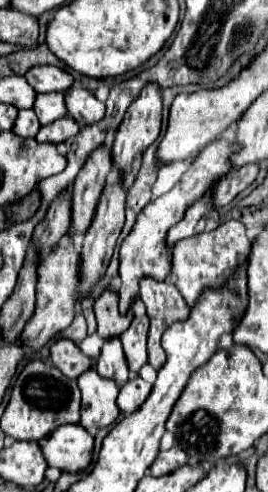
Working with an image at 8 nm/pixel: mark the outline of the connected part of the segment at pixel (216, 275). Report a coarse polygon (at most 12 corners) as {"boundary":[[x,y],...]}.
{"boundary":[[241,221],[175,243],[171,269],[189,307],[223,287],[251,251]]}

